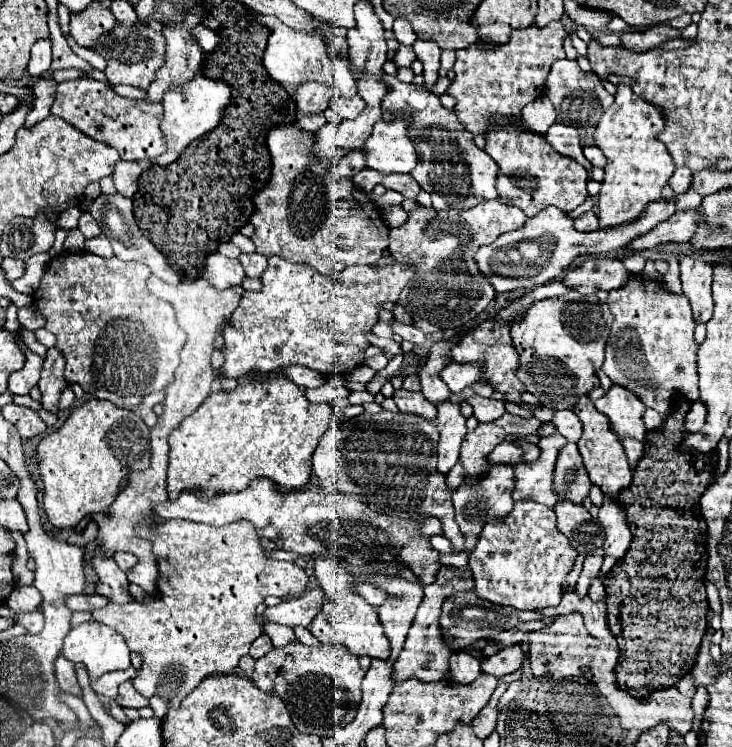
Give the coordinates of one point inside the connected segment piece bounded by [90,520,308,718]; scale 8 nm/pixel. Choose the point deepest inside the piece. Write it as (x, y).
(210, 580)

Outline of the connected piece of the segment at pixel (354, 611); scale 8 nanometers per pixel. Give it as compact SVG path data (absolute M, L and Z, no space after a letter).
M314 556L314 574L318 578L318 586L326 594L326 604L322 612L312 620L308 630L320 640L328 644L342 644L356 656L370 656L370 658L388 658L390 644L384 634L382 622L374 606L370 606L364 596L360 596L354 586L358 584L356 576L348 572L338 560L334 558L318 558Z

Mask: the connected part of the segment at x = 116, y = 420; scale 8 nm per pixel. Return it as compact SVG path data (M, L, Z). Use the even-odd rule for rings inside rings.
M98 398L76 406L58 430L46 434L38 444L40 476L44 480L44 504L46 504L44 508L50 522L56 528L70 528L76 526L88 512L106 512L106 508L118 496L120 480L134 470L144 470L146 466L150 466L148 444L150 444L150 428L136 412L118 408L112 402Z

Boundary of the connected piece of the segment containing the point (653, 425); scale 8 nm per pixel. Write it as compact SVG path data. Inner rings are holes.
M648 408L646 412L644 412L644 416L642 416L644 420L644 424L646 424L646 428L648 430L656 430L658 426L662 426L662 420L660 420L660 414L656 412L656 410L652 410L652 408Z

